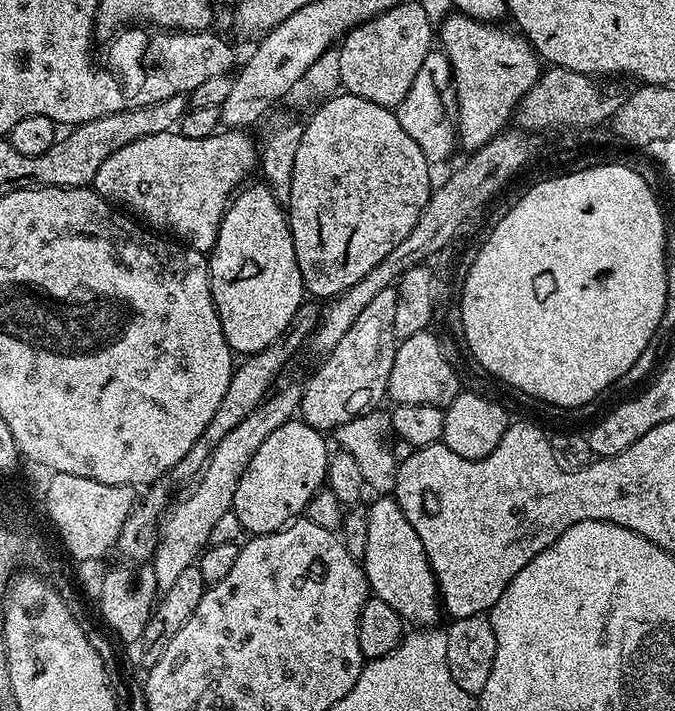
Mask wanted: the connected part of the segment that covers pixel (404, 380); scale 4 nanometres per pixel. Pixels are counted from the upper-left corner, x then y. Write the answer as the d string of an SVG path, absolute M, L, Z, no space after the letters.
M432 330L410 334L410 338L397 343L387 394L387 399L392 400L393 405L425 404L445 409L461 391L462 385L458 374L450 366L448 352Z

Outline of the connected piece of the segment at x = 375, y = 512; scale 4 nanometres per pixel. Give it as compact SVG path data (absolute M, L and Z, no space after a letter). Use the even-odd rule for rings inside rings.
M380 494L375 499L373 504L367 505L370 534L366 537L366 554L362 561L364 576L368 579L371 595L382 598L382 602L386 602L386 606L391 606L409 625L435 625L437 623L435 620L442 616L440 587L436 584L436 576L432 572L428 555L422 546L422 538L418 538L414 526L406 522L406 514L402 514L400 504L395 498L388 494Z

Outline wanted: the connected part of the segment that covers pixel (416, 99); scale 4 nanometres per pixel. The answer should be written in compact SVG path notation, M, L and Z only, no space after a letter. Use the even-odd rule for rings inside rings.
M433 50L418 66L418 74L414 74L414 86L402 98L399 108L395 109L398 122L414 142L418 142L418 150L428 159L429 165L436 166L439 160L444 160L458 144L458 133L453 121L444 113L443 92L449 91L452 82L452 68L448 65L448 58L443 51Z

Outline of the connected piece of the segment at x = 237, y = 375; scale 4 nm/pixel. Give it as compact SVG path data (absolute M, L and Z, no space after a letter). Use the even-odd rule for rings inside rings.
M311 303L301 304L300 309L294 314L292 324L280 339L274 341L270 346L266 346L266 350L256 352L252 356L243 357L235 365L230 378L230 386L226 386L226 394L222 397L218 410L214 410L214 418L210 418L210 426L206 426L206 430L200 435L198 442L194 442L194 446L186 454L186 458L182 458L182 462L176 464L175 475L193 475L192 477L195 477L208 463L208 459L218 446L218 442L222 442L222 438L226 438L226 434L230 434L230 430L234 430L234 426L241 424L252 411L264 403L266 397L273 391L274 386L272 386L272 383L275 382L276 375L287 366L288 359L299 348L303 349L305 347L308 337L312 335L317 322L320 321L321 309L319 307L315 308Z

